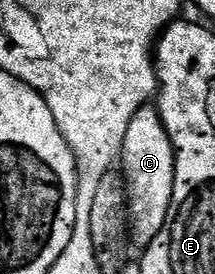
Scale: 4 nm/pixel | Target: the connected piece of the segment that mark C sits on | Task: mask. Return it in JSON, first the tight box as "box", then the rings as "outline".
{"box":[121,105,175,252],"outline":[[[154,105],[142,106],[129,123],[129,132],[125,132],[121,155],[121,173],[127,181],[127,216],[131,245],[136,251],[142,252],[149,244],[153,244],[153,240],[157,240],[157,232],[165,228],[169,204],[173,200],[175,179],[175,149]]]}

